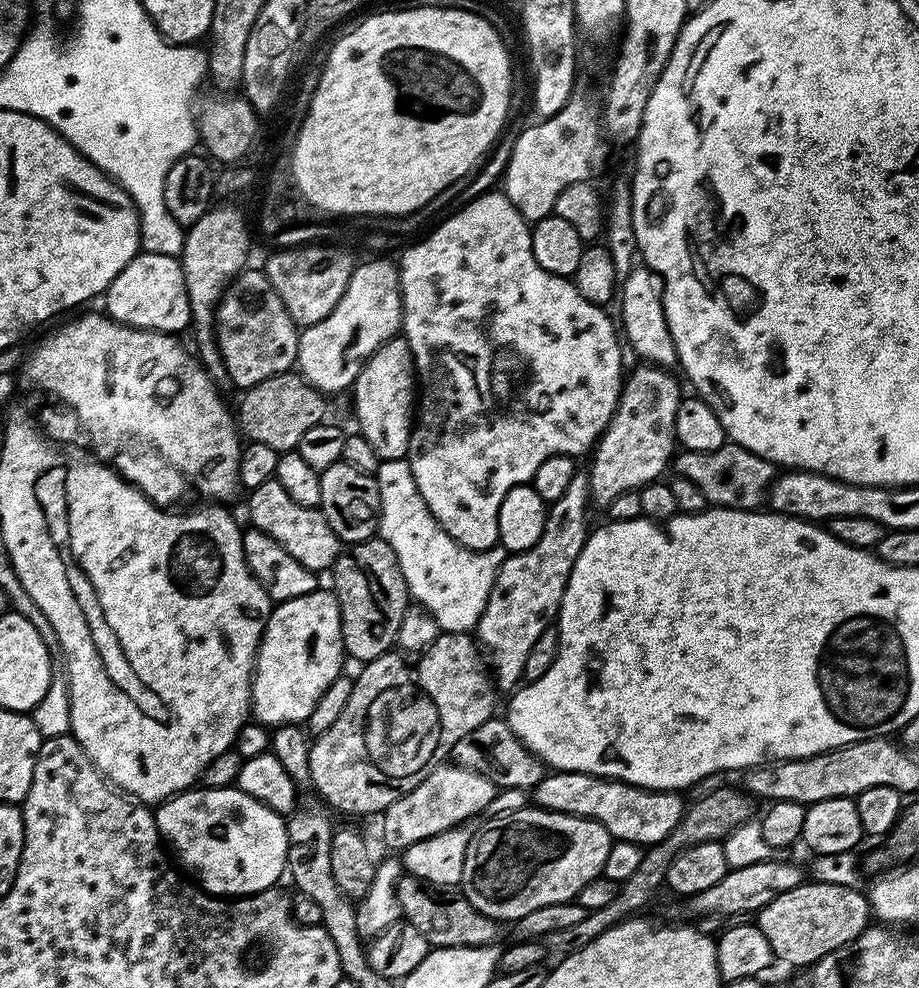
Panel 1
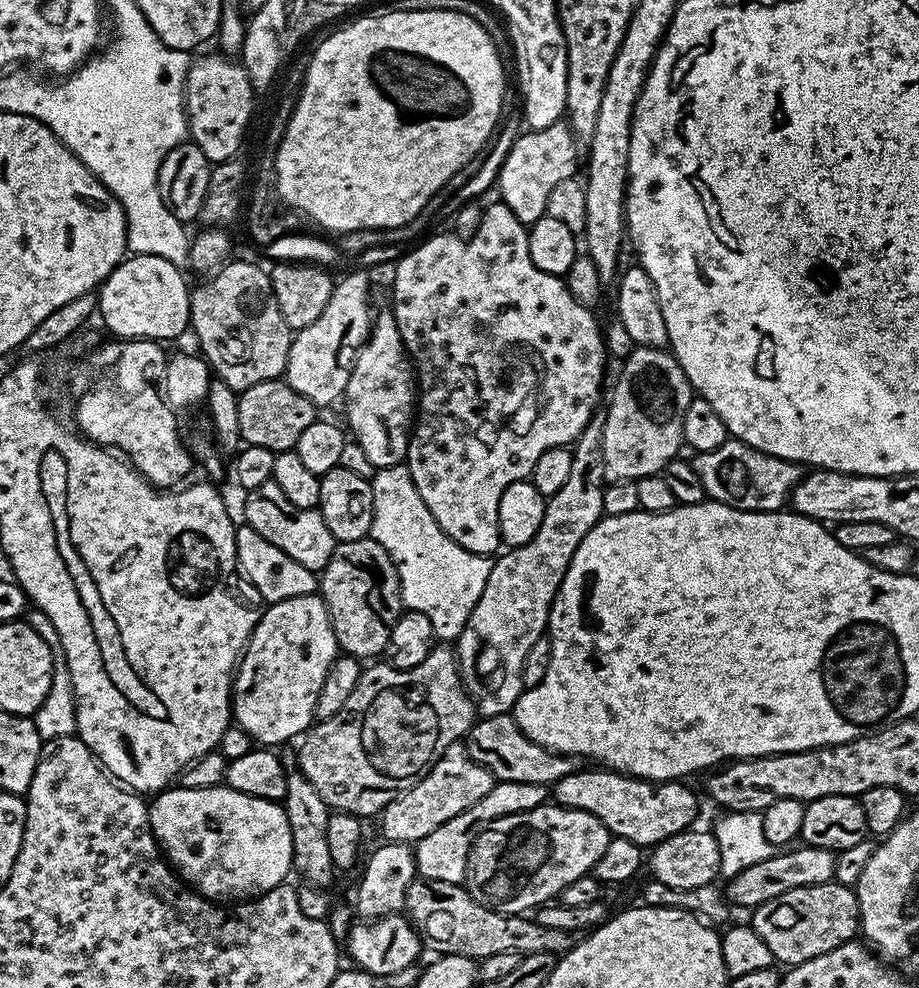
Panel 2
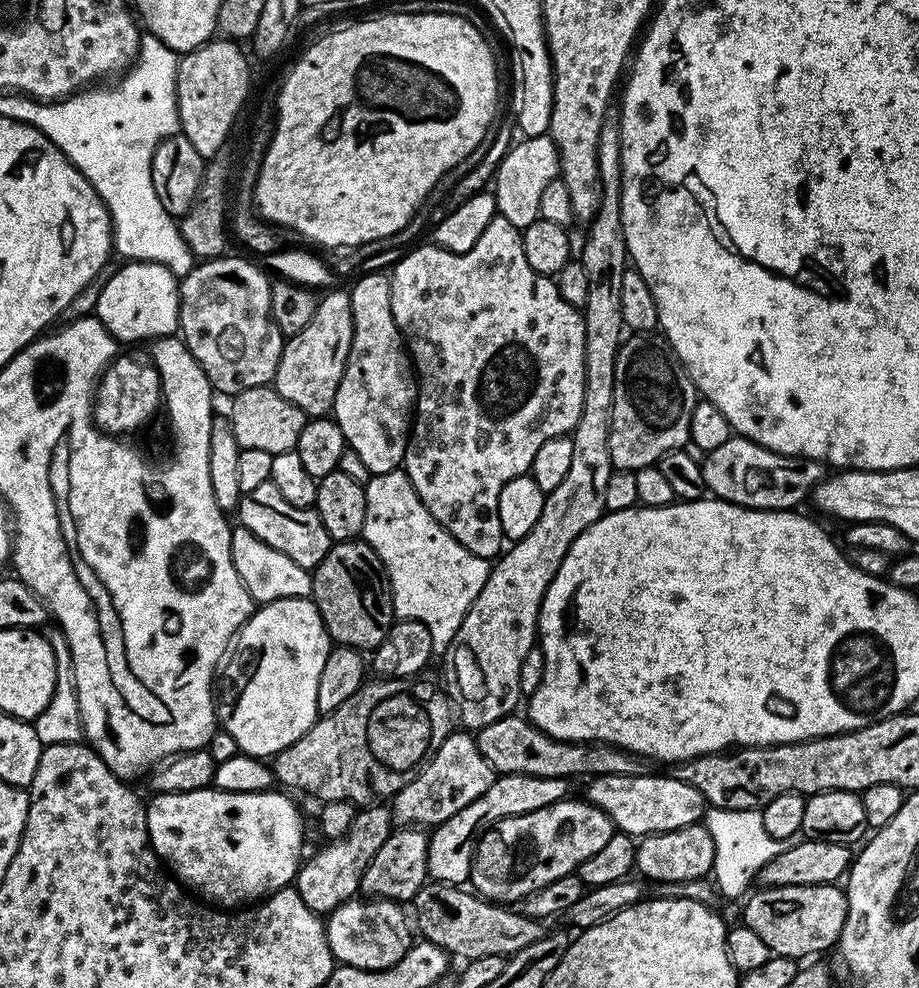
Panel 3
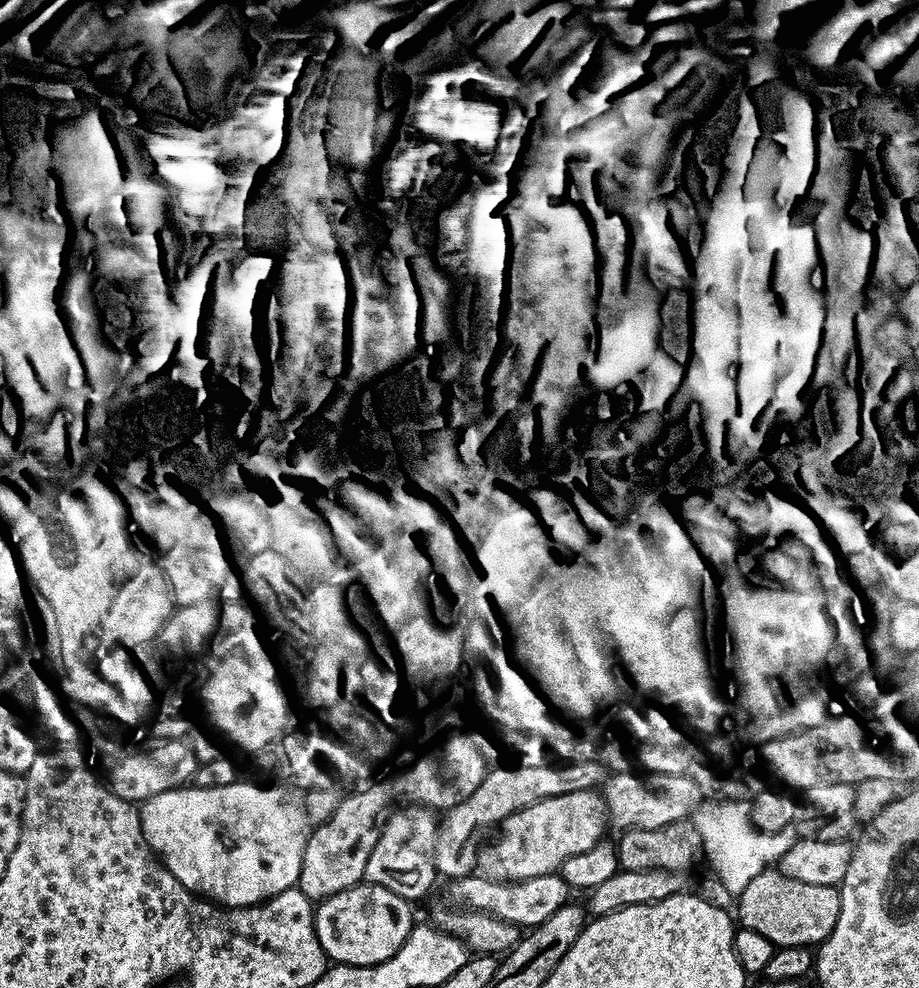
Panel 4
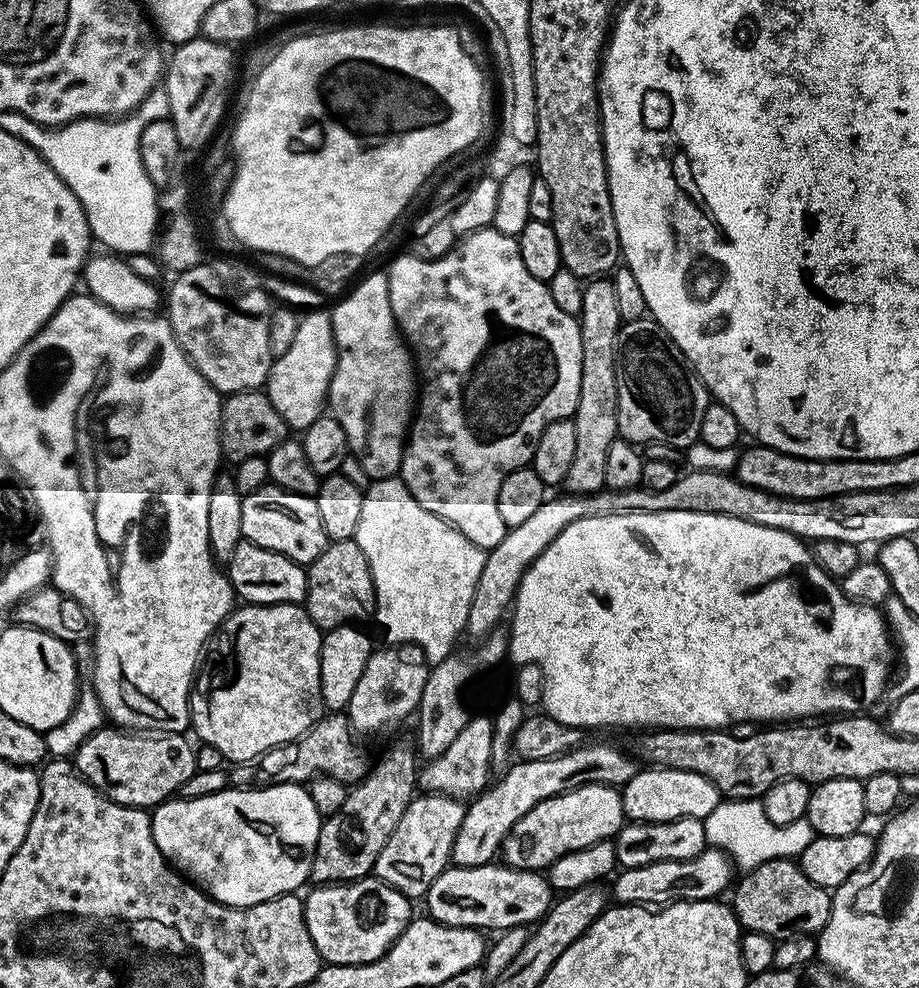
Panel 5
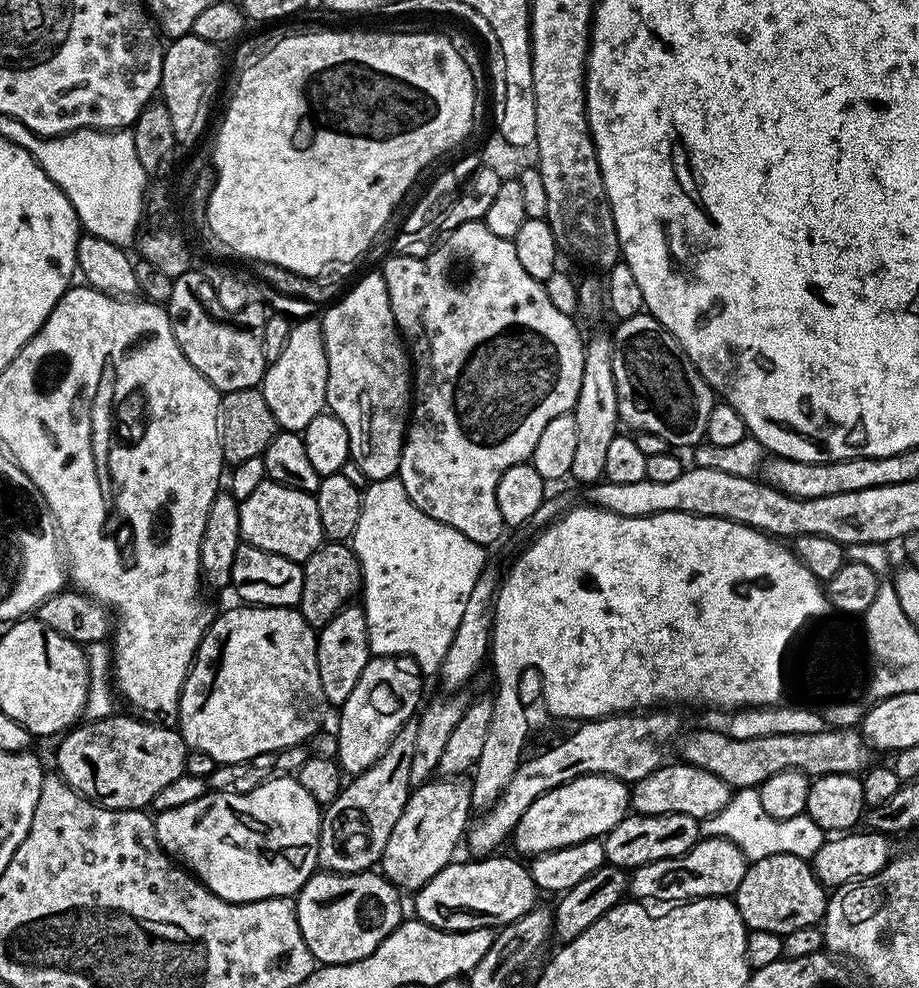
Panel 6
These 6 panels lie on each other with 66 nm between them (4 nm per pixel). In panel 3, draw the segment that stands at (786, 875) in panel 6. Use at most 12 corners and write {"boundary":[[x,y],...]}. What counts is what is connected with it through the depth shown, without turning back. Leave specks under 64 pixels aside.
{"boundary":[[843,887],[760,888],[743,927],[803,961],[839,945]]}

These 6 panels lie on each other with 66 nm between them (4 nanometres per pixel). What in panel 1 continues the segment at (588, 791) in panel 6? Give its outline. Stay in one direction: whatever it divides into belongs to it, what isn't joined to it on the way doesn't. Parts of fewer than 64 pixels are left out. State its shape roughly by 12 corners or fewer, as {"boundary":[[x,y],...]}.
{"boundary":[[525,807],[472,833],[459,891],[497,922],[606,866],[598,822]]}

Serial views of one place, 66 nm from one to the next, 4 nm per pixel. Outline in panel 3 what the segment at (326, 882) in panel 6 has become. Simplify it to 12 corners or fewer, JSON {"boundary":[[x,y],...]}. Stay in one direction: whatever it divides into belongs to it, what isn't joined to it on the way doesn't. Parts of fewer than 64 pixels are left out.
{"boundary":[[353,898],[327,913],[333,961],[371,972],[414,943],[395,900]]}

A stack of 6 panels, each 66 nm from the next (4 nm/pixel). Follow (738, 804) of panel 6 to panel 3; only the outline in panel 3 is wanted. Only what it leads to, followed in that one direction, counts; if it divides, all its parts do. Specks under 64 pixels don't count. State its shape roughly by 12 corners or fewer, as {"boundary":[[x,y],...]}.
{"boundary":[[709,807],[710,873],[739,901],[789,841],[766,834],[760,810]]}

